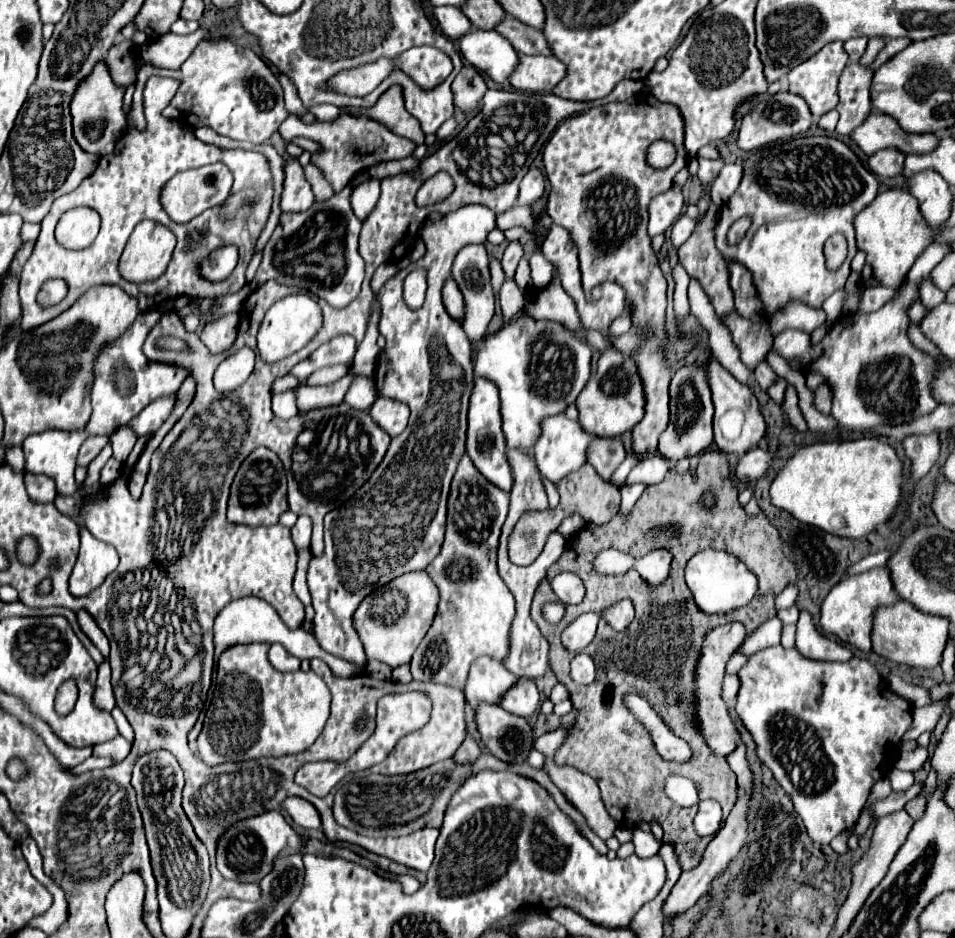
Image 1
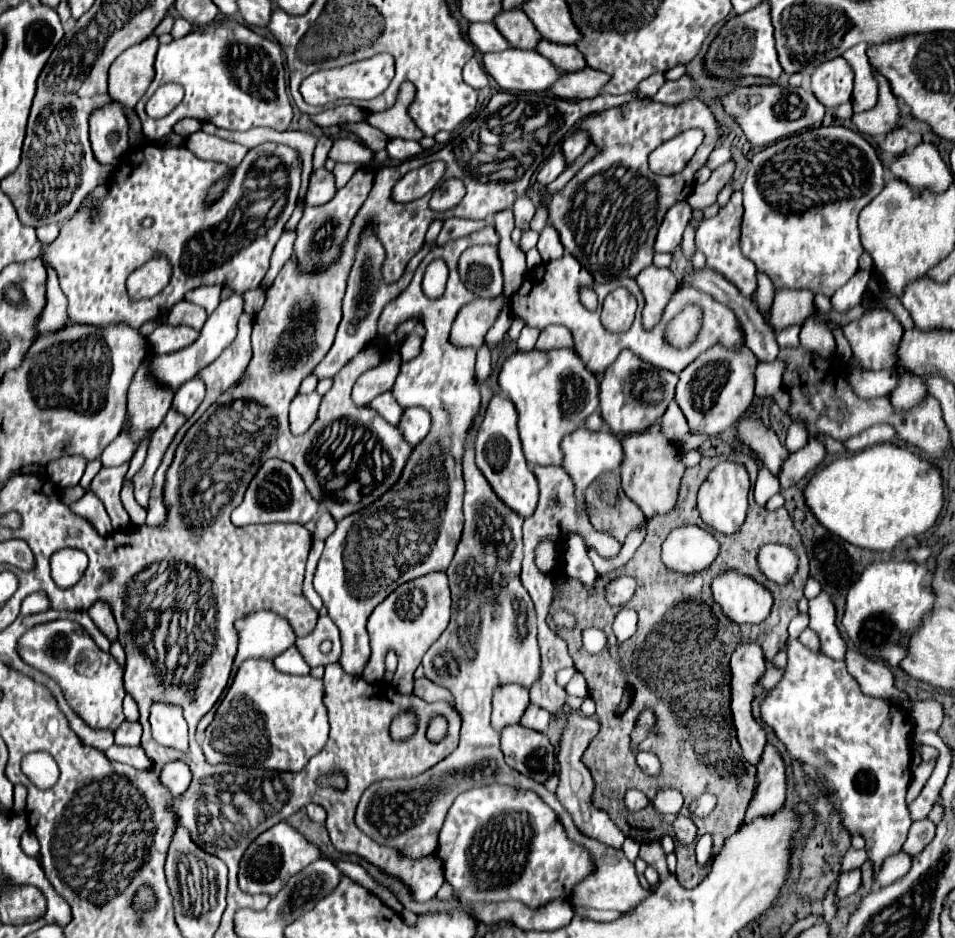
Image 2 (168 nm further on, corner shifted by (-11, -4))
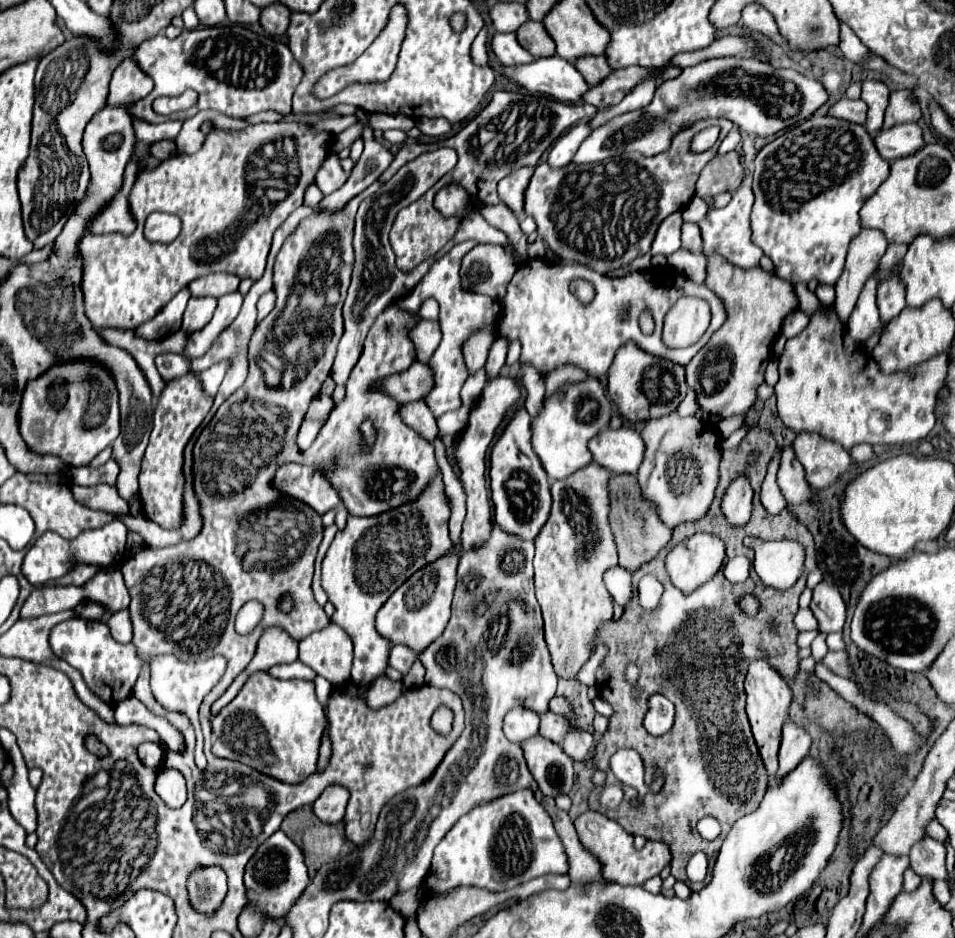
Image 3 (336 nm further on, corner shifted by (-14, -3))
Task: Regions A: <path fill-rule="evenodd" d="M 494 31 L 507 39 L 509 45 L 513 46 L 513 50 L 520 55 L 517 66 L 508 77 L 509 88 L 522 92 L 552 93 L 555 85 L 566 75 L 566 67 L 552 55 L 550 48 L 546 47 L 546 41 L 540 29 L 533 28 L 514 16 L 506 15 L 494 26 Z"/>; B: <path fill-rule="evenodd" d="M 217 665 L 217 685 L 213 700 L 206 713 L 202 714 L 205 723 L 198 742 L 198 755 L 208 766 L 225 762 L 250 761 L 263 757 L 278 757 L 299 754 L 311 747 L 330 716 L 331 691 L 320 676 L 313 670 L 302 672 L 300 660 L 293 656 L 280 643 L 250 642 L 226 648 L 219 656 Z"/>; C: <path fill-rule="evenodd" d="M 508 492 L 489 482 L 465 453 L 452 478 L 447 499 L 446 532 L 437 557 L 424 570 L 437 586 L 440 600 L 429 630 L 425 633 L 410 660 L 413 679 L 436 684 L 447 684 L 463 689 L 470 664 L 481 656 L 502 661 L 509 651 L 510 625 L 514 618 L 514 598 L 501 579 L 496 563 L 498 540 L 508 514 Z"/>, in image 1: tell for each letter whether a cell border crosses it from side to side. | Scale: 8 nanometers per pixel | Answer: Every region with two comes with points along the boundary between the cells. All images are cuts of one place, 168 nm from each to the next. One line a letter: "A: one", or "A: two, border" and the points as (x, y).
A: two, border (520, 55), (536, 54), (551, 55)
B: two, border (271, 644), (267, 657), (275, 668), (284, 672), (299, 669)
C: one

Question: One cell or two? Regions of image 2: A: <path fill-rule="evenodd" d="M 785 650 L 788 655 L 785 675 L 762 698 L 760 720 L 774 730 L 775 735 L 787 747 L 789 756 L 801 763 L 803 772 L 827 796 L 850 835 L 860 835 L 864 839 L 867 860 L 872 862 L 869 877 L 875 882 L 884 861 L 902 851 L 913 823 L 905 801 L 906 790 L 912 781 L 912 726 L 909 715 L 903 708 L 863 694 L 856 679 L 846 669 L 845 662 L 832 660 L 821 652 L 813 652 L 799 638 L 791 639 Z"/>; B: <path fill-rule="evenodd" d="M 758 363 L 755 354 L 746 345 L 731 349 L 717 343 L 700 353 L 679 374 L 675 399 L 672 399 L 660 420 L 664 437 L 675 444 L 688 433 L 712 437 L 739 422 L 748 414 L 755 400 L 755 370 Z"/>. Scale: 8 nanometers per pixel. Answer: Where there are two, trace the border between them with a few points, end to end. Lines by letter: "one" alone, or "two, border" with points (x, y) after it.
A: one
B: two, border (675, 399), (674, 401), (683, 414), (690, 432)

